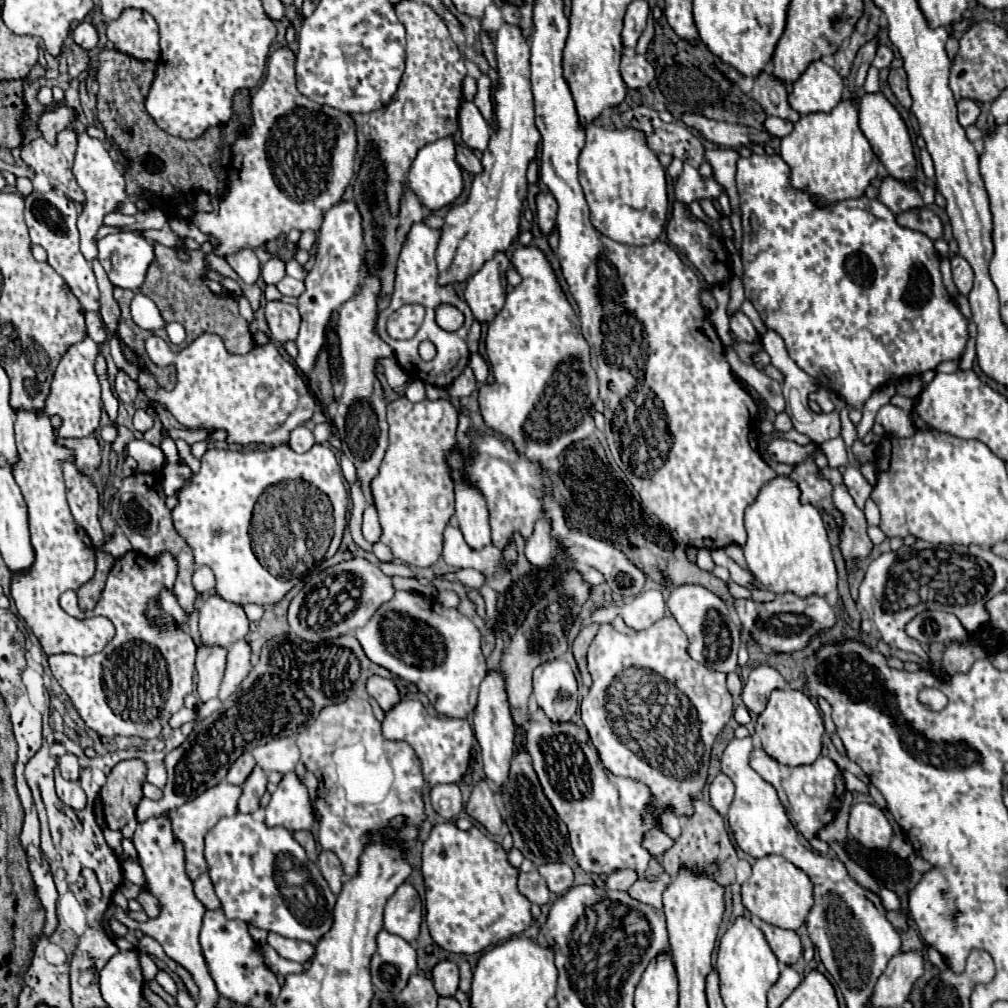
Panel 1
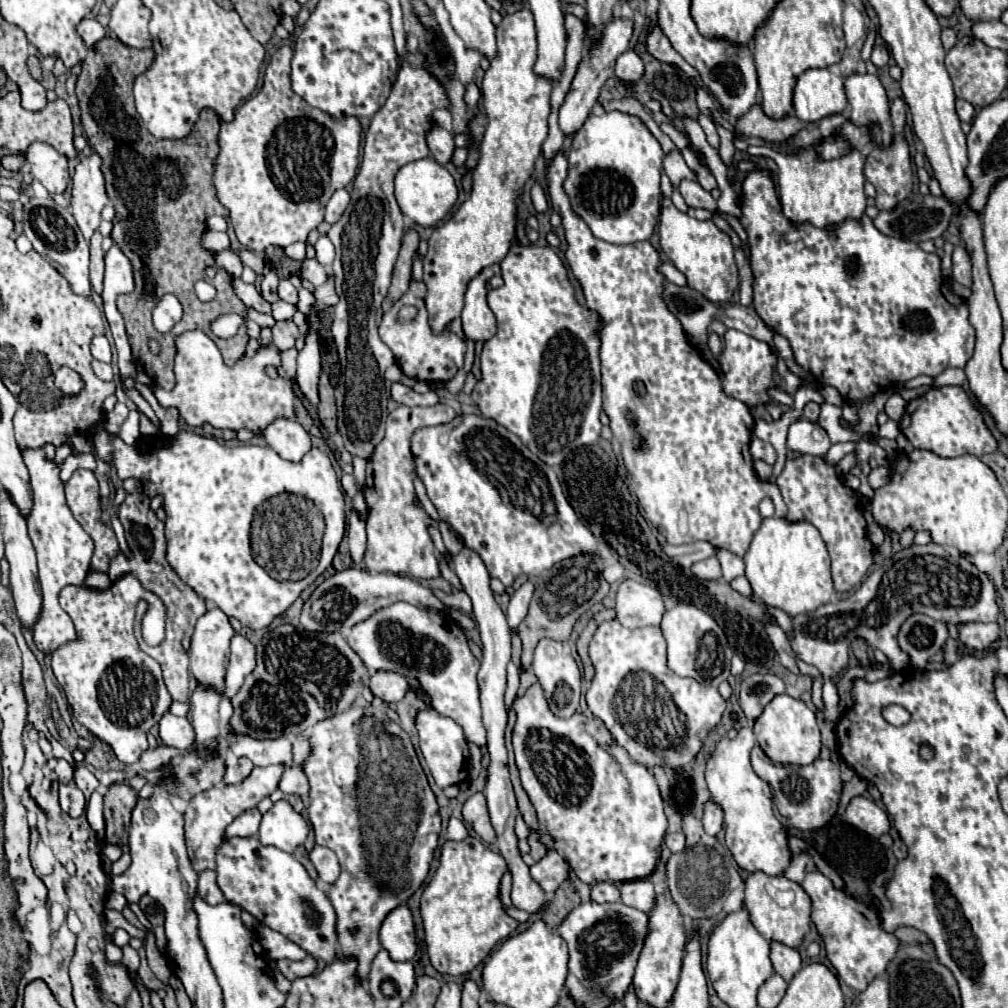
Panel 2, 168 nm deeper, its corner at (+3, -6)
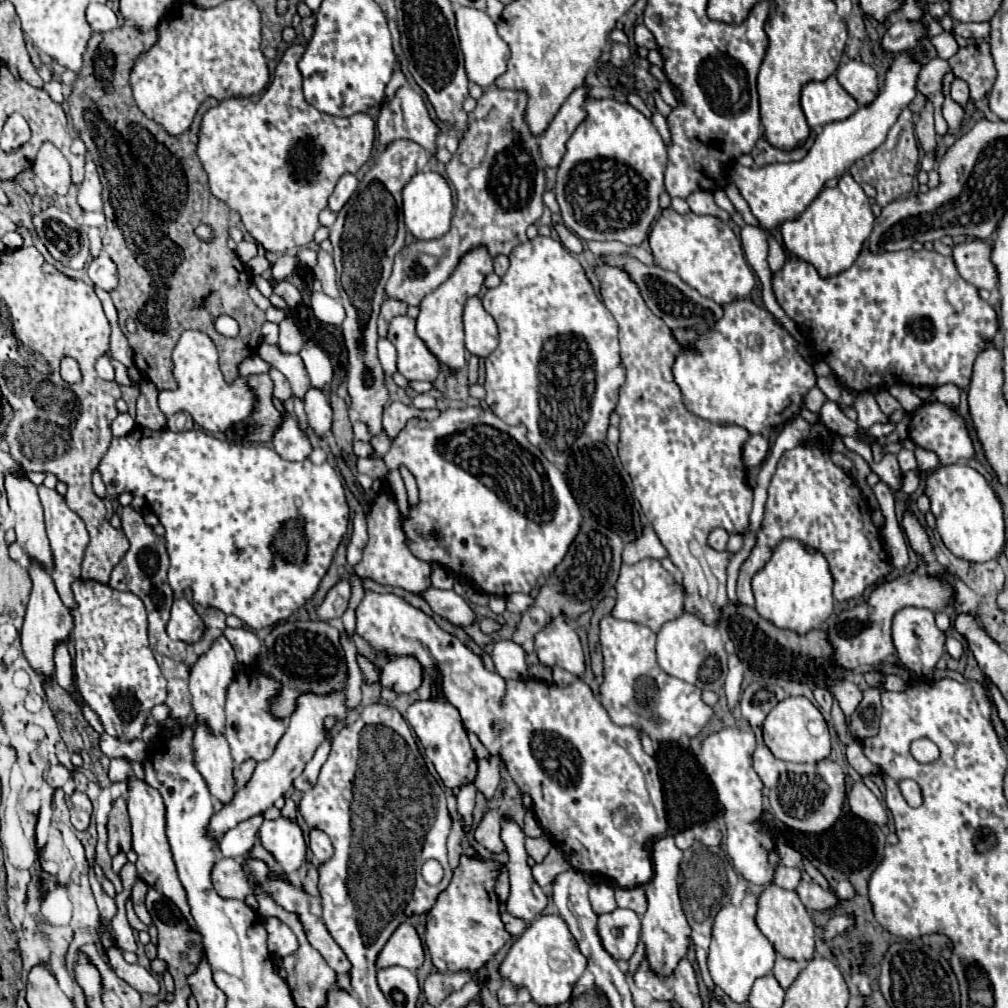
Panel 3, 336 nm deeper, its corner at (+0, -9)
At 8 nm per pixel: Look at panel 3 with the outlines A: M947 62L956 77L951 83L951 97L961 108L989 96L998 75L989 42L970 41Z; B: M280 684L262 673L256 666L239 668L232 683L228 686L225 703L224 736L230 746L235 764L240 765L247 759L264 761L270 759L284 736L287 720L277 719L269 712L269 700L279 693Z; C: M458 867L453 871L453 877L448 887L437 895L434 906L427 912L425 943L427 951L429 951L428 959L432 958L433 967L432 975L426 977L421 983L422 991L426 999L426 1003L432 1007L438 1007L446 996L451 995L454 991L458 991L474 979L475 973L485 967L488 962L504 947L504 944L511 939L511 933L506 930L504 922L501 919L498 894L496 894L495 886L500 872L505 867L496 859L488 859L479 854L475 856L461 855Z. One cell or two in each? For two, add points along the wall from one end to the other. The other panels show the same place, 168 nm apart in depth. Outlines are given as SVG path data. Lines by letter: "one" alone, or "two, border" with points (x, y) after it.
A: two, border (956, 78), (960, 78), (966, 83), (968, 96), (971, 100)
B: one
C: two, border (433, 970), (455, 973), (462, 970), (475, 972)

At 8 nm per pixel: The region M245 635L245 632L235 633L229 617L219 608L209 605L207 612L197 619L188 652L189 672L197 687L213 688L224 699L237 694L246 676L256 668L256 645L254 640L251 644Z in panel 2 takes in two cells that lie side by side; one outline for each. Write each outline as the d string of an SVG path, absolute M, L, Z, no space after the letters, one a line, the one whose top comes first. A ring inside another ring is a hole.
M209 605L207 612L197 619L188 652L189 672L195 678L197 687L213 688L222 695L226 669L230 662L230 640L233 635L235 635L235 629L231 627L229 617L219 608Z
M245 632L235 633L230 640L230 662L226 669L226 678L222 697L231 699L248 674L256 668L256 645L254 640L245 638Z

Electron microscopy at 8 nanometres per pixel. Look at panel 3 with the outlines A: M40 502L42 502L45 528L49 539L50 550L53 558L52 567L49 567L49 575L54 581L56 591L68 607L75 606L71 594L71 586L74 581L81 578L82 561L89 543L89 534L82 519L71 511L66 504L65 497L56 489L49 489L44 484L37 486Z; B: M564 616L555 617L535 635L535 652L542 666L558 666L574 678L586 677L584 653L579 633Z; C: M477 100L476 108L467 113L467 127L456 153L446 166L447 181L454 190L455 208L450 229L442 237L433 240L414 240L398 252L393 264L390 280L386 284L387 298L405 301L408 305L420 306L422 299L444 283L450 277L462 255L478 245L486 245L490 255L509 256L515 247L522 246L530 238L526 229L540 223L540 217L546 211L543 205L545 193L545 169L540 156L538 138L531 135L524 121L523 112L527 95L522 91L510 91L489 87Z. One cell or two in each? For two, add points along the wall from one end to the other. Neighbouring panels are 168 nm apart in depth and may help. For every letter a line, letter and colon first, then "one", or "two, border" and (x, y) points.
A: one
B: one
C: one

